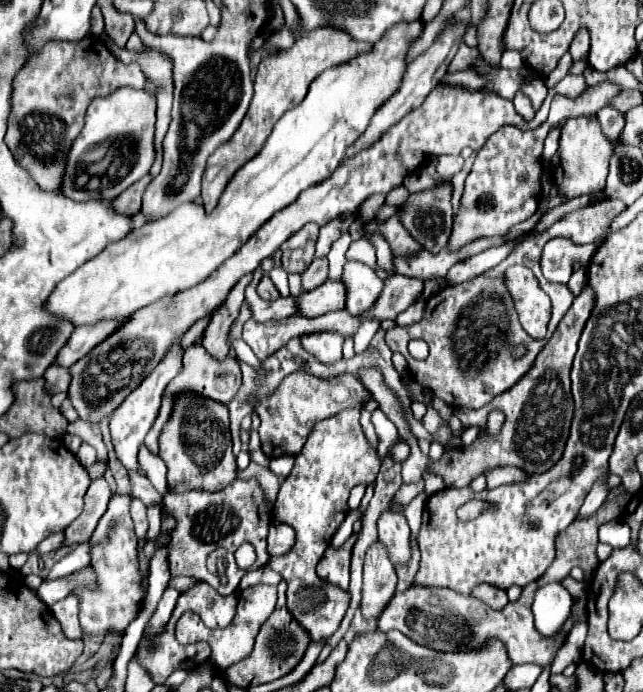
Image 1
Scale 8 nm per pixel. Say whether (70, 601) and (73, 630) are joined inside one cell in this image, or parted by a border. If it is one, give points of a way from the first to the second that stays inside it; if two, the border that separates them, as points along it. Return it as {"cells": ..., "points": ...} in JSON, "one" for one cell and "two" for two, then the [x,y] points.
{"cells":"one","points":[[69,622]]}

